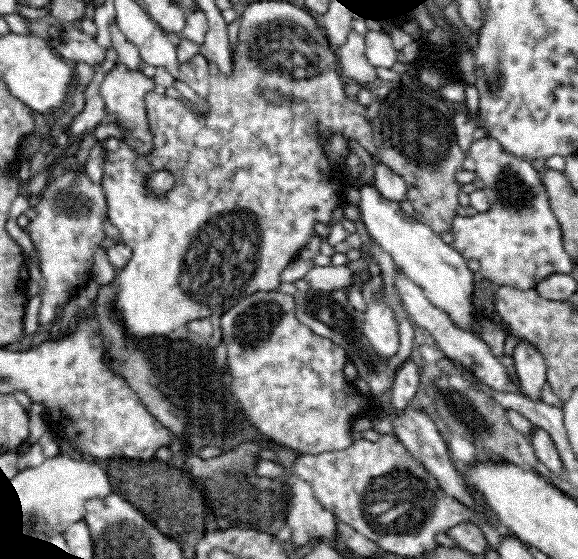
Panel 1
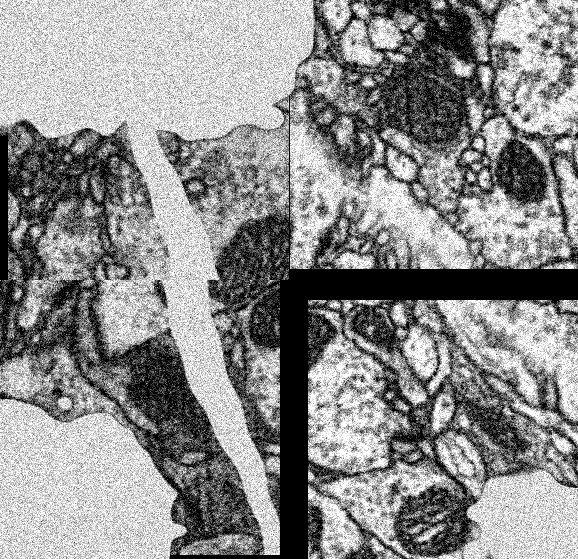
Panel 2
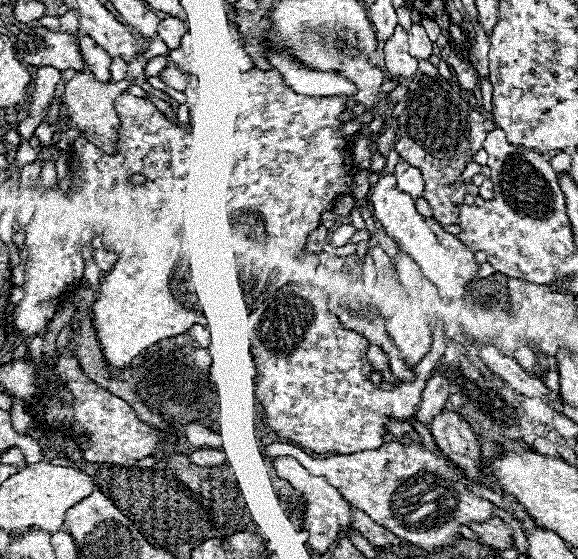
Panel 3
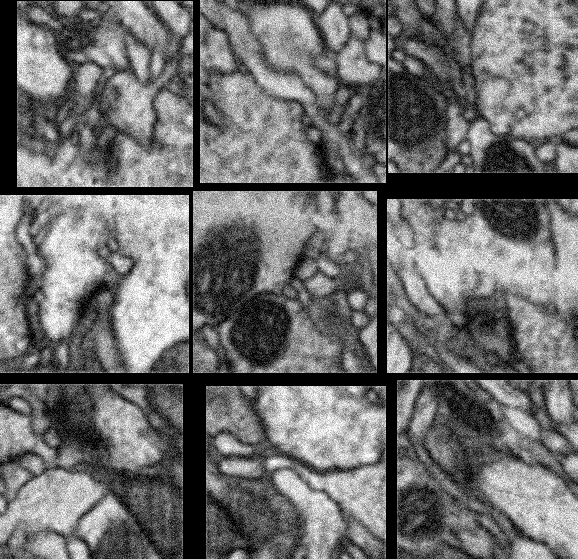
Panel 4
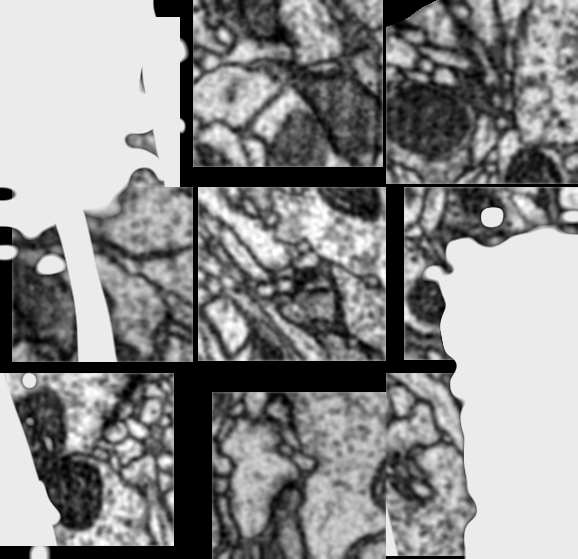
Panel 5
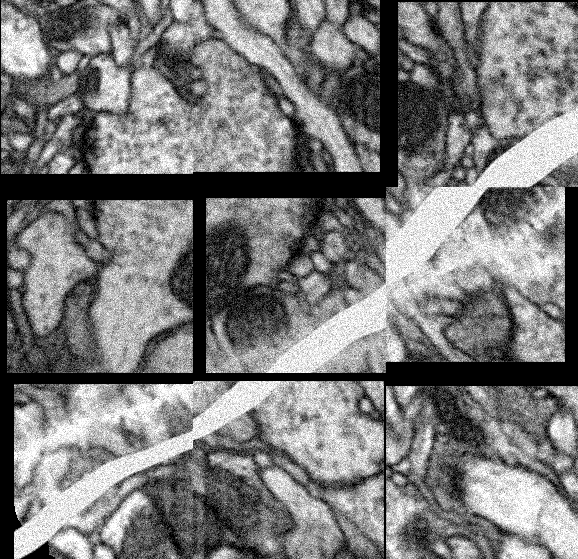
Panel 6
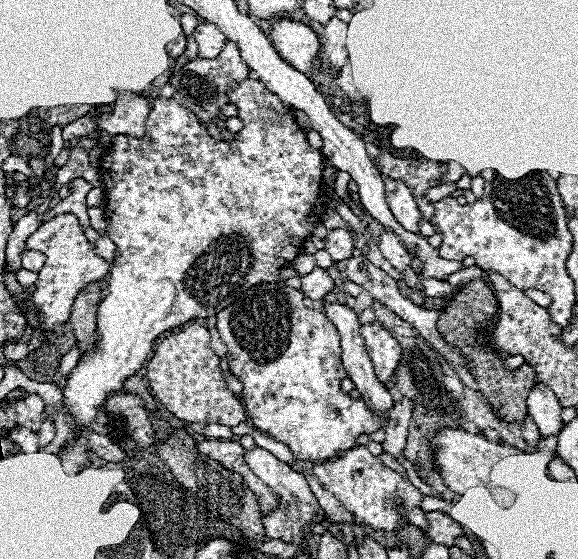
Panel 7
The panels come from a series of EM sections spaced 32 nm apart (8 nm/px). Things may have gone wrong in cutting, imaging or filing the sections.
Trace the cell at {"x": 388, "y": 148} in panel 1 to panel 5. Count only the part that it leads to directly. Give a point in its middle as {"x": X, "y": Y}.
{"x": 428, "y": 130}

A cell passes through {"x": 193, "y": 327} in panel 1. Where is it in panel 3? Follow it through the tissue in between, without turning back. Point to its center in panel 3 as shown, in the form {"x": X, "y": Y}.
{"x": 203, "y": 337}

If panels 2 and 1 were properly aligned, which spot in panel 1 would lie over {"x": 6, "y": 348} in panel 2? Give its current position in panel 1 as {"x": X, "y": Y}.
{"x": 27, "y": 342}

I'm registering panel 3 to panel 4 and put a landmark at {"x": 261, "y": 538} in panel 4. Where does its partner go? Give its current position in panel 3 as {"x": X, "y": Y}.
{"x": 236, "y": 528}

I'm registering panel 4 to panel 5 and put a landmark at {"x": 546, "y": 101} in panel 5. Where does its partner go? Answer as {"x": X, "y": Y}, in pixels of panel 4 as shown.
{"x": 508, "y": 93}

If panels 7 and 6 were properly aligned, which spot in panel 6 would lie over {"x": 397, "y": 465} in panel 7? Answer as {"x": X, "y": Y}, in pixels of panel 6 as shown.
{"x": 419, "y": 495}

